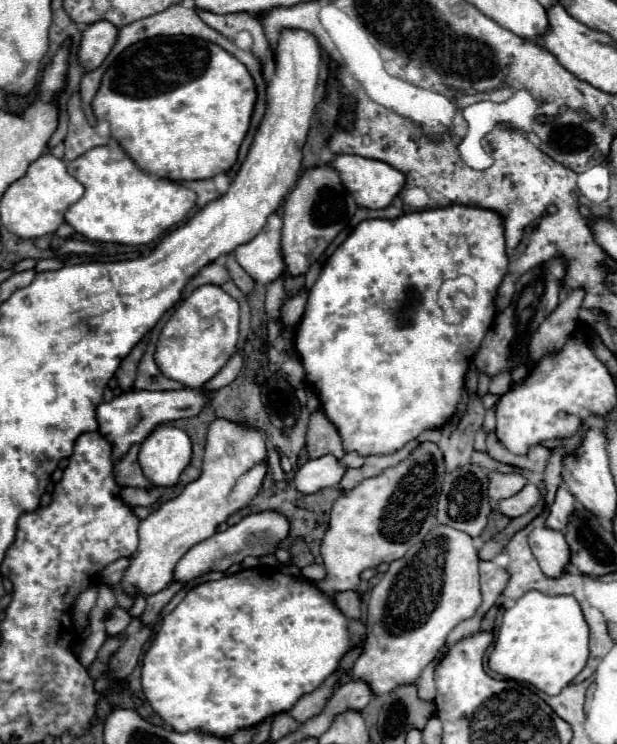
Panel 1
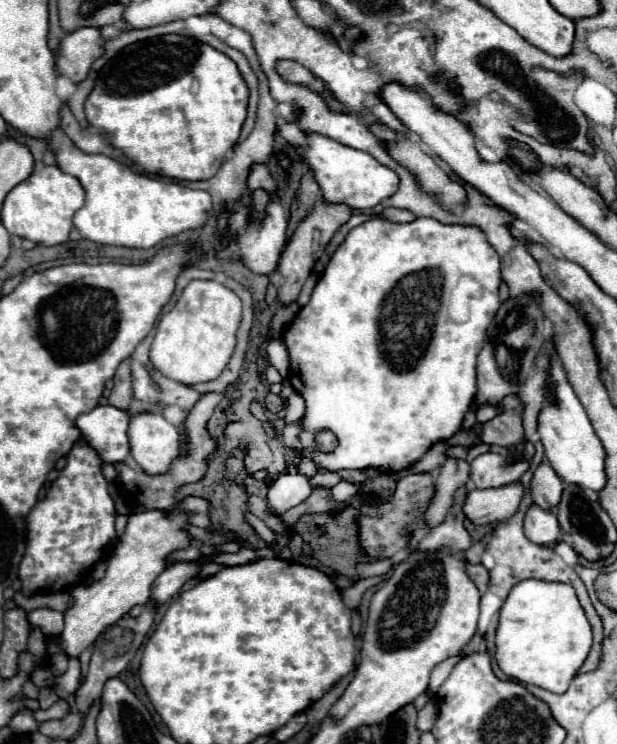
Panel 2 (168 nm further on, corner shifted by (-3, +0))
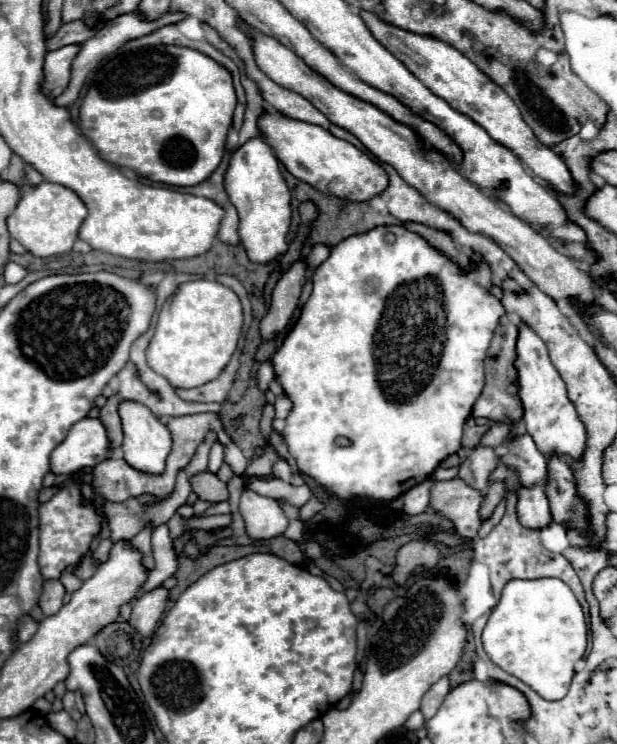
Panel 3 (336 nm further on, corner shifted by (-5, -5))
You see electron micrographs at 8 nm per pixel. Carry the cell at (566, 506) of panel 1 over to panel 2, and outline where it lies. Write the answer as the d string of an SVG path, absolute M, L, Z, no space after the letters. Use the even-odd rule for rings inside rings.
M544 459L532 473L530 491L532 491L534 503L540 507L546 507L546 509L556 507L560 503L562 489L564 489L562 479L556 475L556 471L550 467L550 463Z

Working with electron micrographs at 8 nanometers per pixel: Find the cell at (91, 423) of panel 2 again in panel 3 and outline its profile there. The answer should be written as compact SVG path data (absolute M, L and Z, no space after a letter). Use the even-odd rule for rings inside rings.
M98 418L76 422L66 440L52 452L50 470L54 474L74 474L80 468L92 468L112 456L112 442L106 426Z

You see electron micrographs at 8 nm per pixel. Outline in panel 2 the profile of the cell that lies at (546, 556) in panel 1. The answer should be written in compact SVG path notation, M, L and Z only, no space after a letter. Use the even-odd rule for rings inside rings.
M532 505L524 517L524 533L534 543L554 545L560 539L560 525L556 523L556 513Z

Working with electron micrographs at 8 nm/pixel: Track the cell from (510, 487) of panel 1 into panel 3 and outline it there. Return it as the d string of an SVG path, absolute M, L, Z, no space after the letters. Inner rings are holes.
M474 448L468 458L460 464L458 478L462 478L470 488L486 490L490 484L490 474L500 464L494 448Z

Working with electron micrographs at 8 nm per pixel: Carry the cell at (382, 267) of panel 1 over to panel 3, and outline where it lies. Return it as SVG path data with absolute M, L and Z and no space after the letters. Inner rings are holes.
M376 226L368 232L348 236L338 246L330 250L326 262L322 262L312 274L314 288L308 302L302 308L302 314L294 328L284 338L278 352L272 356L272 364L276 370L276 380L282 384L286 396L292 400L292 412L286 418L286 428L282 432L292 458L298 464L298 470L306 476L312 476L324 488L334 492L340 500L362 496L374 500L392 500L406 492L412 482L414 486L428 480L434 468L450 454L460 448L462 442L462 426L472 412L474 402L482 394L484 388L484 358L490 346L494 328L498 326L500 316L504 314L504 306L498 298L490 294L492 288L492 272L480 254L472 254L470 262L474 268L464 268L456 264L450 256L442 254L438 248L430 246L420 234L406 230L404 226ZM394 232L396 242L386 244L384 234ZM336 438L346 440L348 446L336 446Z

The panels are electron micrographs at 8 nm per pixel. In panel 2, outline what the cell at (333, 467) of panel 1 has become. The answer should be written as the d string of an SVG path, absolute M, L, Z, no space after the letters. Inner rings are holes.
M284 473L268 489L266 507L272 515L282 515L288 509L300 505L312 493L312 489L314 487L310 485L308 477L300 473Z

